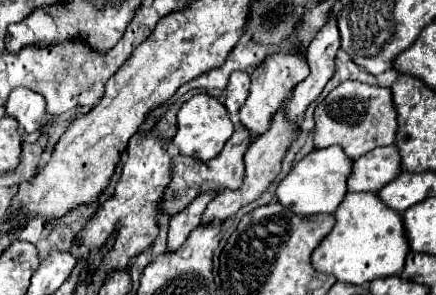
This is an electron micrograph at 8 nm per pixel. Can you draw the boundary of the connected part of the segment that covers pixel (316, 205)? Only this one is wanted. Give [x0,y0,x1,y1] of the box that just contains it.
[277,147,353,215]

